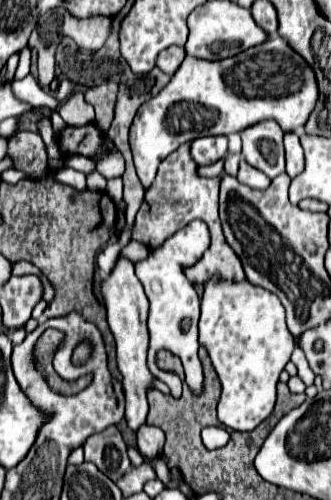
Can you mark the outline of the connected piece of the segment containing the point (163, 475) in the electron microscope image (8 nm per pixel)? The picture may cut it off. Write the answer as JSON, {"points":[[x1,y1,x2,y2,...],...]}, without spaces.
{"points":[[161,456,154,462,157,478,163,483,170,482,170,469,167,466,165,457]]}

